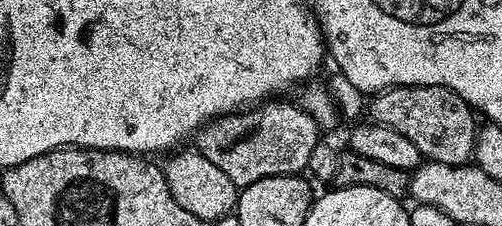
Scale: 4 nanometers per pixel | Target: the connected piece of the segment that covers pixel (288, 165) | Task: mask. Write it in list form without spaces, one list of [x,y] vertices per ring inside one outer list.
[[[268,99],[252,108],[238,113],[227,113],[224,117],[216,117],[208,121],[193,138],[194,148],[205,159],[209,159],[215,166],[221,167],[229,179],[237,186],[257,183],[257,179],[270,177],[294,177],[304,172],[303,168],[311,161],[315,148],[319,145],[321,130],[318,123],[309,116],[298,104],[290,105],[287,99]]]

